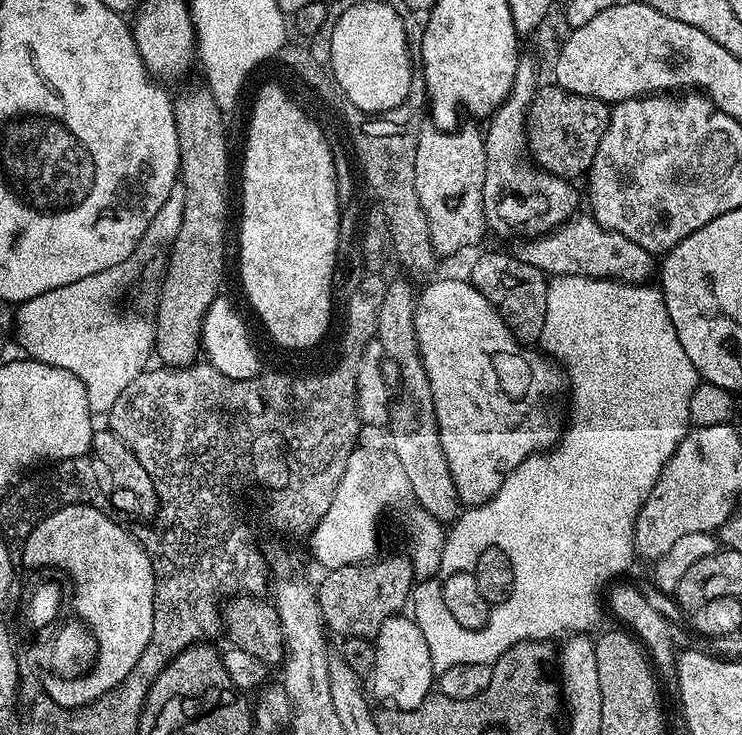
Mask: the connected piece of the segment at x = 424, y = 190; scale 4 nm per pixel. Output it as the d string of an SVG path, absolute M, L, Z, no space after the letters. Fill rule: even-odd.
M435 126L420 130L420 141L414 158L414 186L418 190L418 202L422 202L430 226L430 242L437 257L452 256L463 248L472 248L486 233L482 186L486 174L486 150L481 129L464 128L454 132L442 132Z

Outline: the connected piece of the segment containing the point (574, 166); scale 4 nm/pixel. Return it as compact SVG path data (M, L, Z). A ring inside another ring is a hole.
M549 82L545 88L544 85L537 87L524 123L527 155L536 167L555 176L583 177L594 162L594 154L598 154L598 142L608 124L609 111L604 101L574 94L555 82Z

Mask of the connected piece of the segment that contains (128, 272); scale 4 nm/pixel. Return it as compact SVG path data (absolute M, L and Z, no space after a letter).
M179 182L170 190L170 198L162 202L162 210L154 214L154 222L146 226L146 234L140 239L139 247L130 258L110 266L90 278L78 278L70 286L58 286L38 294L38 298L19 301L14 312L14 338L26 350L29 358L70 370L86 386L86 396L93 414L107 414L122 390L149 367L148 359L153 359L156 346L156 321L151 315L139 312L128 299L136 292L136 287L144 280L143 260L161 259L162 250L171 248L174 238L178 238L178 226L182 226L182 210L186 202L186 190Z

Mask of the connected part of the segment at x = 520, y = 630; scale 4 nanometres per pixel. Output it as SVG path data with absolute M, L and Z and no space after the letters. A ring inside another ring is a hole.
M553 276L548 282L546 294L546 322L542 326L539 347L549 352L547 355L561 369L568 371L568 380L572 383L572 417L568 420L568 429L559 433L558 439L547 450L537 450L525 458L507 478L502 482L498 494L490 498L485 504L468 506L461 511L450 527L444 533L442 546L442 562L440 572L451 574L454 572L472 572L478 562L478 554L487 548L497 548L506 554L512 567L512 592L502 603L495 605L489 611L488 620L481 628L475 630L451 630L452 632L425 631L426 646L430 646L432 671L439 674L450 670L450 666L458 666L466 662L475 664L493 665L496 659L510 646L522 643L523 640L551 639L550 636L567 634L588 634L591 628L599 629L600 624L600 591L607 589L632 564L632 552L637 551L636 546L636 520L640 517L642 506L654 490L654 482L662 474L666 462L678 450L682 438L690 431L690 398L696 392L696 385L701 378L694 370L694 362L686 350L682 350L682 342L678 342L678 334L674 330L674 322L670 322L670 310L666 310L664 295L659 287L648 284L622 284L618 280L596 279L594 277Z

